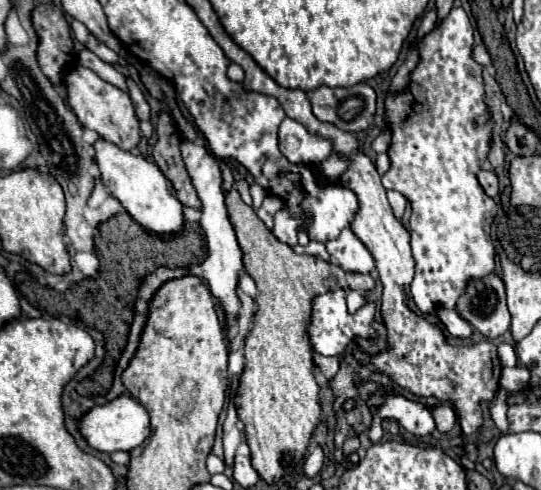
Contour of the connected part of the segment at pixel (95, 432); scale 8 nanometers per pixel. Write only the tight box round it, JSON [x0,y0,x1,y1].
[79,396,151,452]

